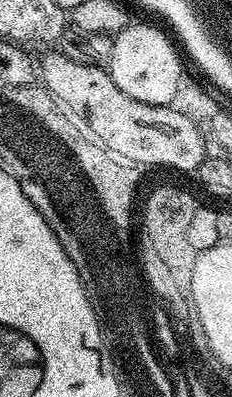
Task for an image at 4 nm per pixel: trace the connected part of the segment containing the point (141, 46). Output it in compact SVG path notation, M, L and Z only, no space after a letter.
M130 23L125 29L113 34L113 45L108 52L108 72L116 87L124 91L124 95L149 105L171 104L183 77L182 65L178 62L179 50L170 46L171 38L167 37L154 25L136 23Z

